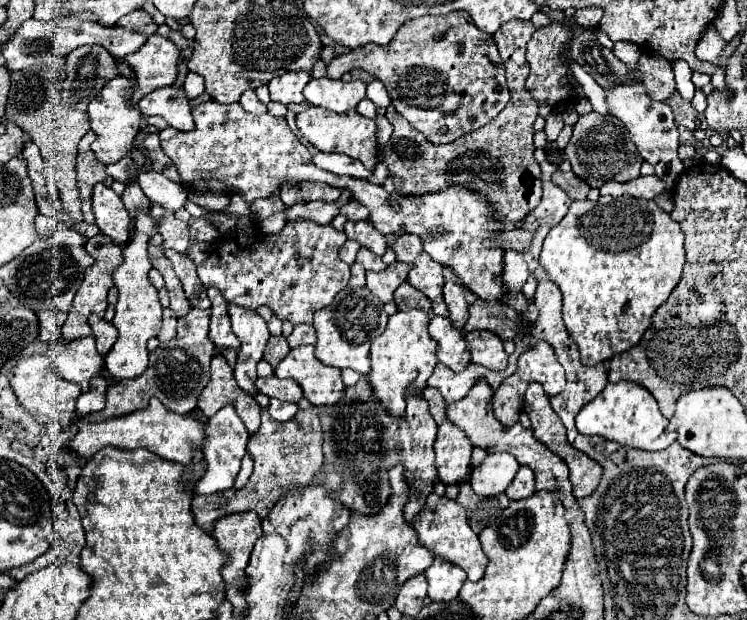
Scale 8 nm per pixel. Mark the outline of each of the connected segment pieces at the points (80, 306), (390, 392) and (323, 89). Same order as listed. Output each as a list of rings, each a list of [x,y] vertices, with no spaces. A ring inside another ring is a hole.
[[[95,235],[91,239],[87,239],[85,249],[95,259],[95,263],[85,271],[85,279],[83,279],[83,283],[81,283],[77,295],[75,295],[73,307],[71,307],[69,317],[67,317],[65,325],[63,325],[63,339],[65,341],[73,341],[77,337],[91,335],[91,327],[87,323],[87,317],[91,313],[97,313],[99,317],[103,317],[103,313],[107,309],[107,291],[115,285],[113,271],[123,263],[123,247],[117,245],[117,243],[111,243],[111,239],[107,239],[107,235]]]
[[[407,309],[397,311],[389,317],[385,331],[375,339],[371,347],[371,373],[367,375],[377,399],[385,405],[391,415],[405,413],[405,393],[421,391],[431,377],[431,371],[437,363],[437,343],[427,333],[429,313],[423,309]]]
[[[323,77],[311,79],[303,93],[309,105],[345,113],[357,107],[357,103],[365,97],[365,89],[367,89],[365,81],[341,81],[341,79],[331,81]]]

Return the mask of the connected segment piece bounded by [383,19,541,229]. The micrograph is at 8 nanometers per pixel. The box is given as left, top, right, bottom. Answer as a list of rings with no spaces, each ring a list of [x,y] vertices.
[[[511,19],[493,35],[507,69],[507,87],[511,91],[511,99],[507,107],[481,129],[465,133],[449,145],[433,145],[419,131],[415,131],[415,127],[411,127],[395,111],[393,105],[387,107],[387,119],[393,125],[393,135],[383,147],[383,163],[387,165],[389,177],[393,179],[395,189],[401,195],[419,197],[425,193],[437,193],[451,185],[459,185],[487,199],[493,215],[509,229],[513,229],[539,205],[541,171],[539,163],[533,157],[533,123],[539,103],[525,87],[525,79],[529,75],[525,45],[531,39],[533,31],[535,25],[531,21]]]

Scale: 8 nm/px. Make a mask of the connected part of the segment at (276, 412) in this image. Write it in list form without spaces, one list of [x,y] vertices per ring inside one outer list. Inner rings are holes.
[[[271,399],[269,401],[269,413],[275,421],[289,421],[295,417],[295,413],[299,411],[299,407],[295,403],[285,403],[285,401],[279,401],[279,399]]]

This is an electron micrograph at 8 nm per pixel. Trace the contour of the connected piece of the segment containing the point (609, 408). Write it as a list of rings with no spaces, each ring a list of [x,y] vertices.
[[[631,381],[609,383],[593,401],[589,401],[575,417],[577,429],[583,435],[599,435],[609,441],[617,441],[625,447],[659,451],[667,449],[675,439],[675,431],[667,433],[667,419],[657,411],[655,397],[641,385]]]

